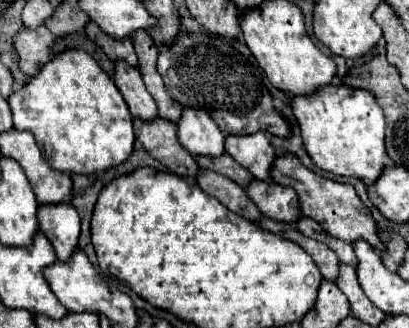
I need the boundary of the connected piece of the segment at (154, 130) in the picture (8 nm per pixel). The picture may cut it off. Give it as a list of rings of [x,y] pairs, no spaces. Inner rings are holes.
[[[162,117],[142,123],[140,119],[134,119],[134,131],[136,137],[142,141],[144,149],[162,165],[166,165],[176,175],[190,175],[196,177],[200,173],[200,167],[196,159],[180,145],[176,123],[170,123]]]

